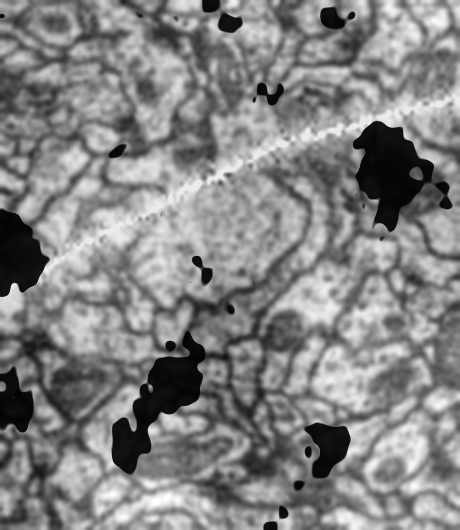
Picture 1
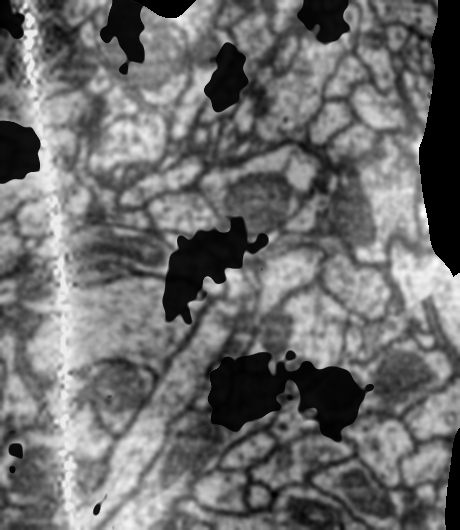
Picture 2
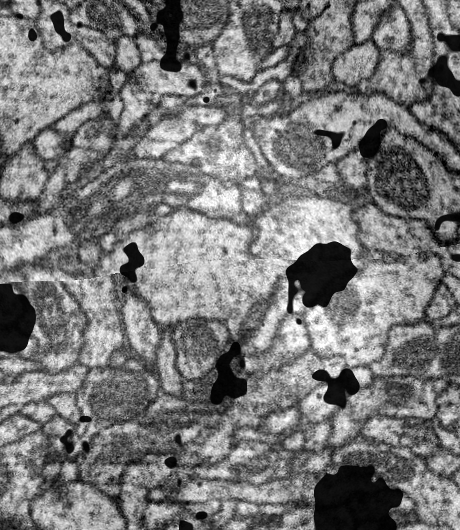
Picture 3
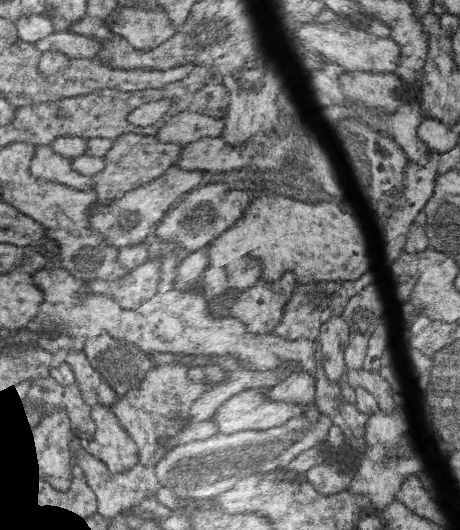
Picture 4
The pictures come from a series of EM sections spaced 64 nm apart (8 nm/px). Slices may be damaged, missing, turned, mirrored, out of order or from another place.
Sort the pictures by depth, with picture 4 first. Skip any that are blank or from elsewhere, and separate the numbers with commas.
4, 1, 3, 2

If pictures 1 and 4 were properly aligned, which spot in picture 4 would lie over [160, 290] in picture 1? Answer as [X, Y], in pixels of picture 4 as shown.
[262, 271]

